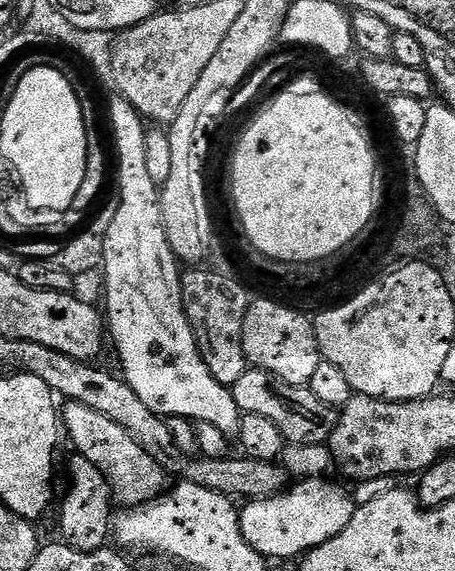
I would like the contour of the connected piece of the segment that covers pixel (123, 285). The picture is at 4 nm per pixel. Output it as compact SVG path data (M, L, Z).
M117 97L112 106L112 126L110 122L110 142L116 145L114 154L114 174L116 170L116 186L120 203L118 213L110 223L104 241L104 306L106 311L106 334L110 346L116 349L120 357L119 373L125 382L134 388L138 400L150 408L157 416L179 418L181 416L193 423L205 422L214 424L218 432L232 436L240 429L240 409L234 400L229 387L218 384L214 376L210 376L210 368L206 368L206 360L202 360L196 337L192 331L190 320L186 316L186 308L182 300L181 263L170 248L170 240L166 240L166 228L162 224L162 208L160 207L161 187L146 169L146 136L149 127L139 112L124 99Z

